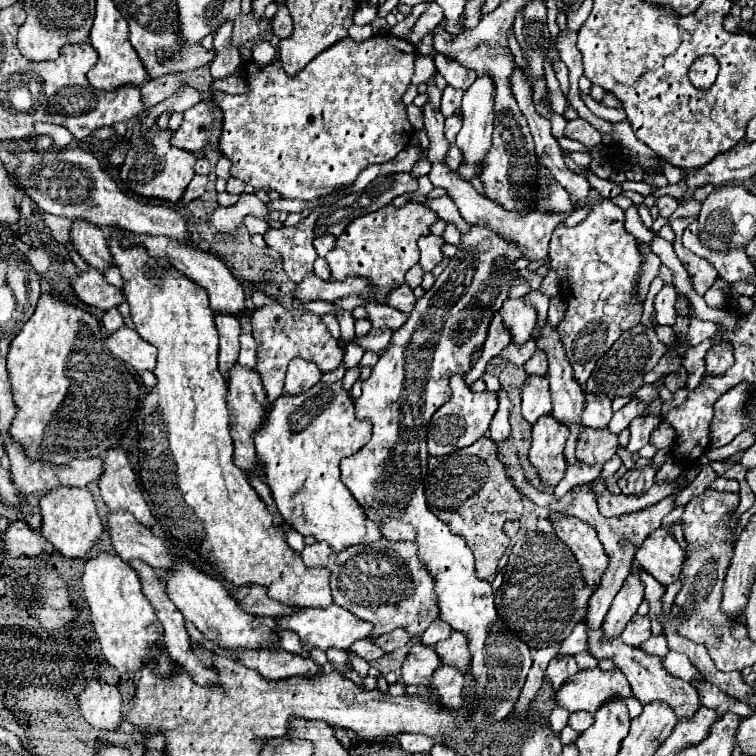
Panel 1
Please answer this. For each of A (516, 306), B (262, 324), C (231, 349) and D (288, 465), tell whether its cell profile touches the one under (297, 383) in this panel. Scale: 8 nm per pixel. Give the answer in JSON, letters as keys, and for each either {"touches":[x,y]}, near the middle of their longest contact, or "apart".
{"A":"apart","B":{"touches":[301,358]},"C":"apart","D":{"touches":[301,392]}}

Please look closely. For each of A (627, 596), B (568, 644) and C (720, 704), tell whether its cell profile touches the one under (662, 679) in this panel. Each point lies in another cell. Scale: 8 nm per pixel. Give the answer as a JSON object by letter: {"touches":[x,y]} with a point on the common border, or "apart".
{"A":{"touches":[606,638]},"B":{"touches":[586,640]},"C":{"touches":[698,693]}}

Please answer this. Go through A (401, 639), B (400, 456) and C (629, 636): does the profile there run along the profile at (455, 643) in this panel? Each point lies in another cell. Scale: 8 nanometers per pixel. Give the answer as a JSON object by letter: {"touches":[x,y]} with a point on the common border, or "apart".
{"A":"apart","B":{"touches":[468,645]},"C":"apart"}

